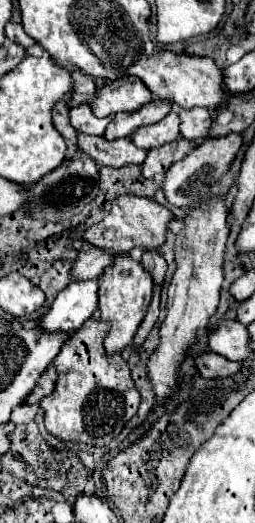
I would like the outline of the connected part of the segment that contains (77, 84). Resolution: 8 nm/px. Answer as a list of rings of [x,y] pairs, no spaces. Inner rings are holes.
[[[74,70],[72,72],[72,80],[74,80],[74,90],[72,90],[74,94],[68,100],[68,106],[74,108],[74,106],[80,106],[80,104],[90,102],[90,98],[94,96],[94,90],[96,90],[94,80],[88,74],[82,74],[80,70]]]

